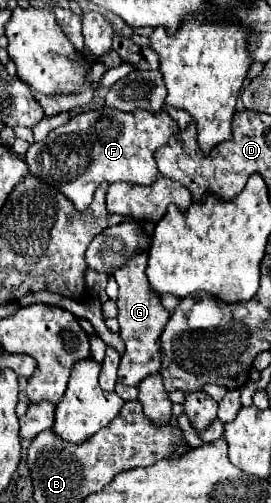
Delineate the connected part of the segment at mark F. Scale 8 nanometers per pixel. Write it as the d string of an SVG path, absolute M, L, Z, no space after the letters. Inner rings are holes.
M99 107L75 115L67 125L53 129L45 141L33 143L25 155L29 171L63 191L77 209L87 209L95 189L103 181L131 181L151 185L159 171L155 165L155 151L179 131L177 123L165 111L119 111L113 107Z

